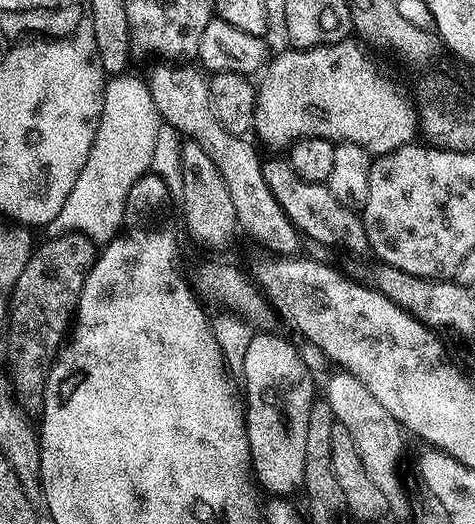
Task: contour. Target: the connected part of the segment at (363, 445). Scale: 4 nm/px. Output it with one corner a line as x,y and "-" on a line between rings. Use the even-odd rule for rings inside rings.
335,372
327,382
325,401
333,408
335,421
345,424
345,428
353,436
353,444
357,444
357,456
361,456
361,464
369,475
369,480
381,488
382,495
389,504
403,502
407,494
403,491
403,482
399,479
399,461
403,458
403,437
405,431
399,422
389,416
389,411
375,399
373,392
357,380
357,376
346,372

